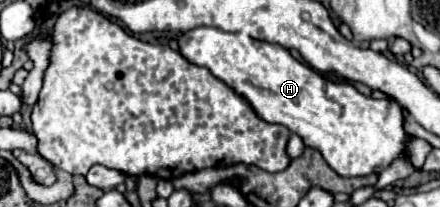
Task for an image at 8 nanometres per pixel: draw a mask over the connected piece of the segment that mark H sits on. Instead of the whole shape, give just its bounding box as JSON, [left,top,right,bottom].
[179,26,415,178]

